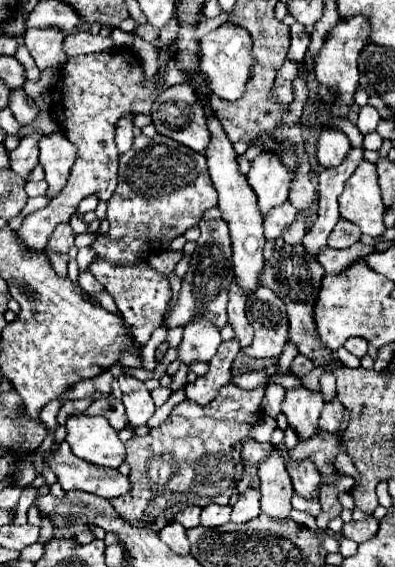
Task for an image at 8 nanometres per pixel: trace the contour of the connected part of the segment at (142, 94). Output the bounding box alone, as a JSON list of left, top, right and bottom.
[18,49,190,249]

